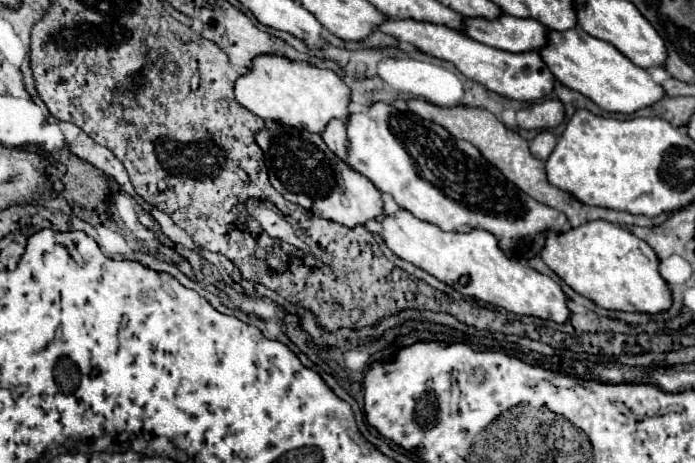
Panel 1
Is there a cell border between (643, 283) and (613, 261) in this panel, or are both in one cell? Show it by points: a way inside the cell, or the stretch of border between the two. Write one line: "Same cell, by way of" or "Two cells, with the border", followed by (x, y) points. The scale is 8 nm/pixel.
Same cell, by way of (626, 274)

